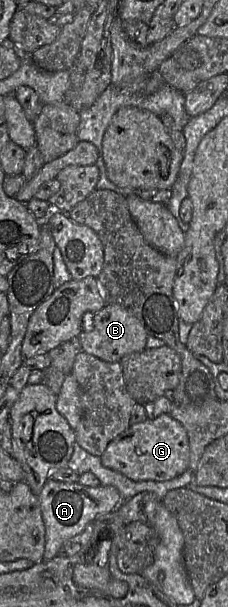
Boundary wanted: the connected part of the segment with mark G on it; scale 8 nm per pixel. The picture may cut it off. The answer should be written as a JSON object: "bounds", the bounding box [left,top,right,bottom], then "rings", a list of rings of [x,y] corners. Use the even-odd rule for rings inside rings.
{"bounds":[100,414,190,481],"rings":[[[169,414],[130,425],[114,438],[100,456],[104,467],[133,481],[168,481],[189,469],[190,447],[185,428]]]}

